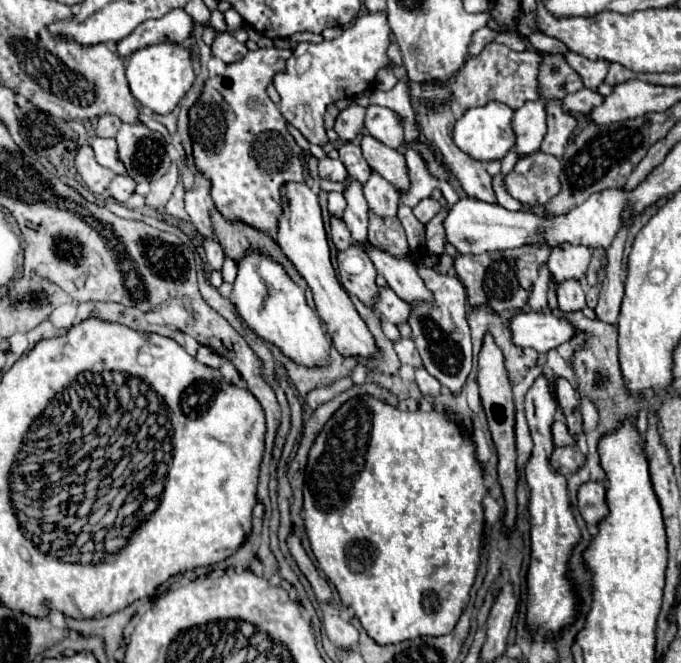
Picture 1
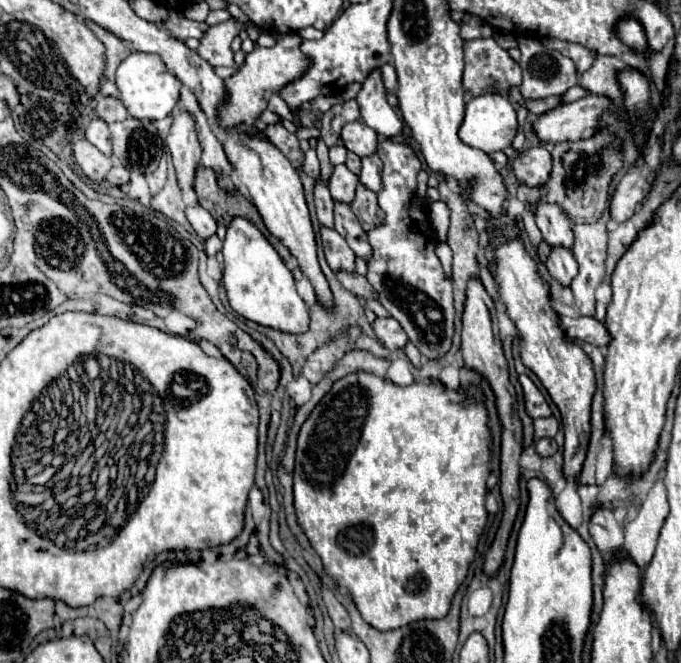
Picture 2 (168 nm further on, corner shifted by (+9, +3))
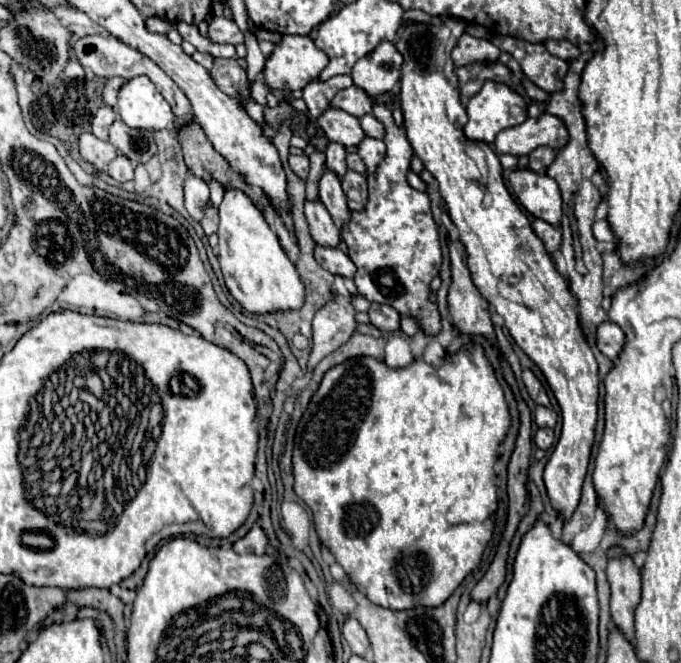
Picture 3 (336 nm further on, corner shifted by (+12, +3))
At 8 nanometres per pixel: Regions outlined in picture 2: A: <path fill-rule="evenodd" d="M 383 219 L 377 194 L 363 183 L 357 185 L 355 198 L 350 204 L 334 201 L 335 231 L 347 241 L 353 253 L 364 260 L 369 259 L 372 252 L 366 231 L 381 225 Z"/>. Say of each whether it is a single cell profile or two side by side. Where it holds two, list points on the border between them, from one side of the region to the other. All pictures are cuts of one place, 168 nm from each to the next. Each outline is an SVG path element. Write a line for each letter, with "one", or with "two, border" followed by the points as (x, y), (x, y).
A: two, border (350, 204), (350, 209), (365, 231)

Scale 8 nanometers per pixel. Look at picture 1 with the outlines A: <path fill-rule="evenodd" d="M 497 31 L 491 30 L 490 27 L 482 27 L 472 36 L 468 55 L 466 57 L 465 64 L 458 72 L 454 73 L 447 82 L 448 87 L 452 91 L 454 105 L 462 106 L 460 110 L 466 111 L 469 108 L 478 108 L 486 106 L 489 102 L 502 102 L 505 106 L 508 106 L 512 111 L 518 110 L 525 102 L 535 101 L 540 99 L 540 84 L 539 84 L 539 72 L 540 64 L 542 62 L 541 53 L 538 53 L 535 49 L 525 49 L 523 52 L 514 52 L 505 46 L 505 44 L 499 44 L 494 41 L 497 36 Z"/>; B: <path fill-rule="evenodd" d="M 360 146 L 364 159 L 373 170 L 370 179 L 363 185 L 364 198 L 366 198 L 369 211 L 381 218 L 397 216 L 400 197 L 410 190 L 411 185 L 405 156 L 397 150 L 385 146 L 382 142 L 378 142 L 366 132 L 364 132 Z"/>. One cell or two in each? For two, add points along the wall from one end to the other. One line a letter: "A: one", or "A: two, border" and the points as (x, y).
A: two, border (493, 41), (490, 41), (478, 53), (466, 59)
B: two, border (372, 171), (384, 177), (400, 195)

